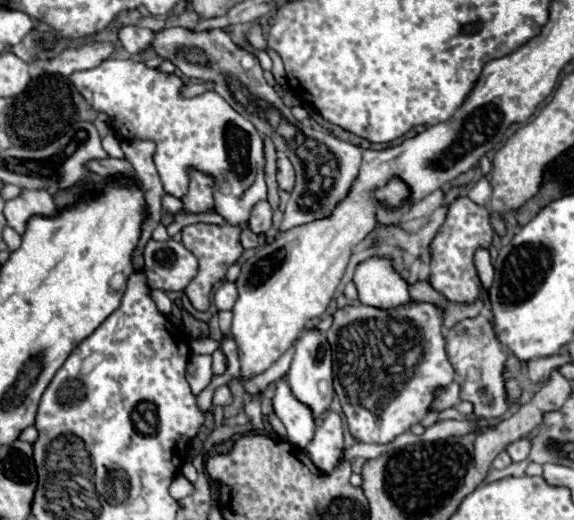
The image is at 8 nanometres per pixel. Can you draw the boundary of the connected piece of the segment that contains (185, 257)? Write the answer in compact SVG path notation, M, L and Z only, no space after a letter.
M150 240L144 250L146 266L144 274L150 288L158 290L184 290L198 272L198 260L194 254L176 240L156 242Z

